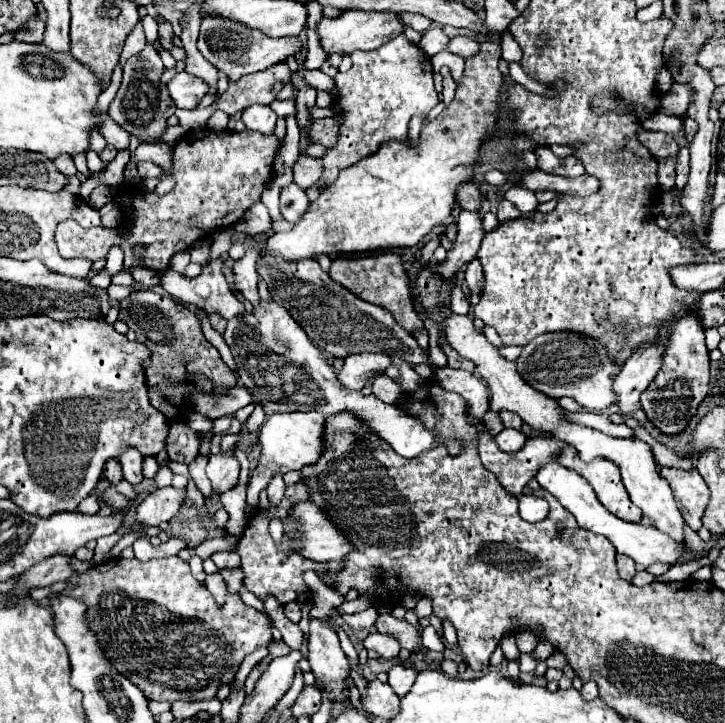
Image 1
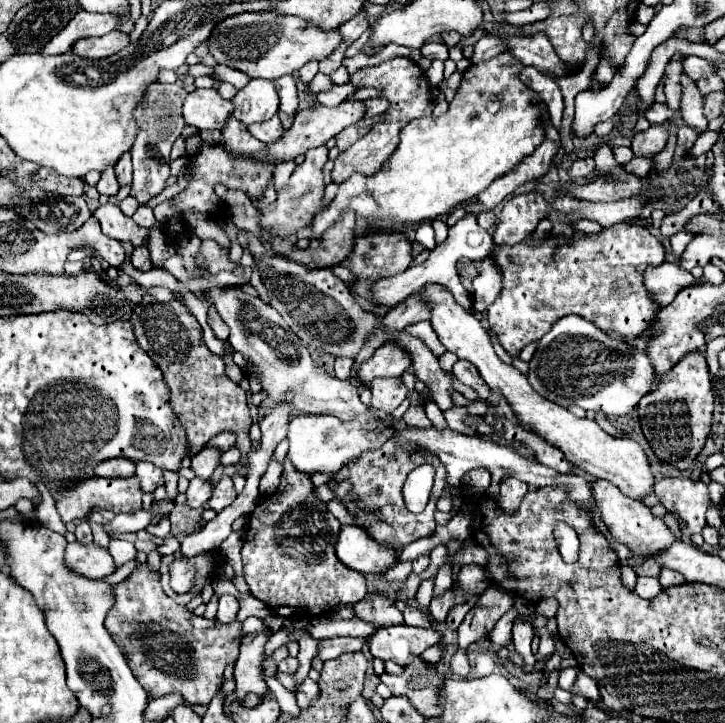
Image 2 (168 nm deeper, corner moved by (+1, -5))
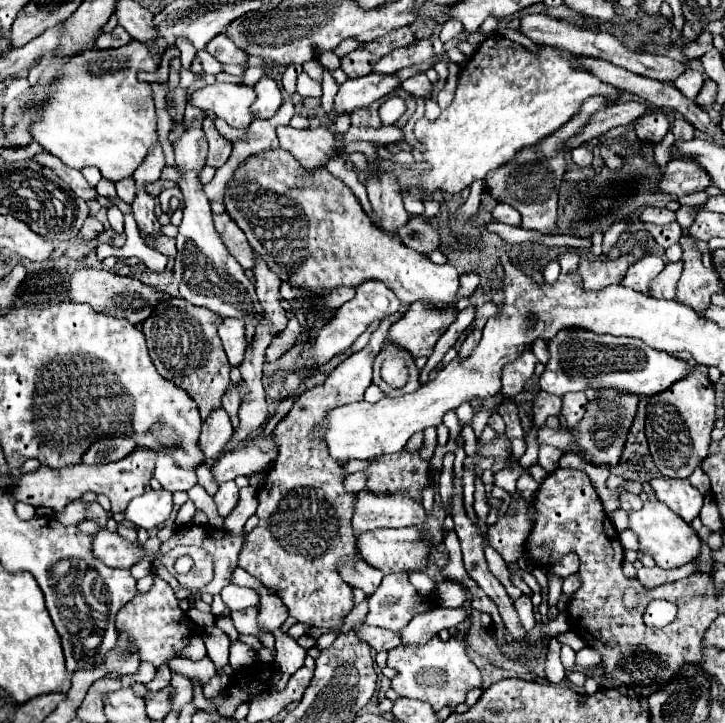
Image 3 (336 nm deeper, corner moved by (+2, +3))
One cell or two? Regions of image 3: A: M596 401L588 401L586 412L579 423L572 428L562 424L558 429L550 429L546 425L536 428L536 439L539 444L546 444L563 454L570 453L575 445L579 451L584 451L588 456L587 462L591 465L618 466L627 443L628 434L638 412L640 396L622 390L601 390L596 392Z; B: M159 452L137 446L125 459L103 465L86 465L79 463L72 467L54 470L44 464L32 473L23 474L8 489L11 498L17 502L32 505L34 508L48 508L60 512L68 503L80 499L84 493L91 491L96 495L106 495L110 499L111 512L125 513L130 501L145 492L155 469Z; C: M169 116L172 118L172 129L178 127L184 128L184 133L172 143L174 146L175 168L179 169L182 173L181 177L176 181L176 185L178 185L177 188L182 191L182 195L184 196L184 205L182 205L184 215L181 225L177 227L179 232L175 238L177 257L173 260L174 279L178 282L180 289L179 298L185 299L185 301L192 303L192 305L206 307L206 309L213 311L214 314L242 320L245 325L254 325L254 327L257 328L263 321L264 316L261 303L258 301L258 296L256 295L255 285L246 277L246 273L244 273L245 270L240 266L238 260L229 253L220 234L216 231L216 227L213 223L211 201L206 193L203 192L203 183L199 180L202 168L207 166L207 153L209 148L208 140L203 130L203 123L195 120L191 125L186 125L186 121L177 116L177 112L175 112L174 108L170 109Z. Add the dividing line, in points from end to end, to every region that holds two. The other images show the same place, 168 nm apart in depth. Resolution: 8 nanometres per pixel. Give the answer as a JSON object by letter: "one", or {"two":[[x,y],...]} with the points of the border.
{"A":"one","B":"one","C":"one"}

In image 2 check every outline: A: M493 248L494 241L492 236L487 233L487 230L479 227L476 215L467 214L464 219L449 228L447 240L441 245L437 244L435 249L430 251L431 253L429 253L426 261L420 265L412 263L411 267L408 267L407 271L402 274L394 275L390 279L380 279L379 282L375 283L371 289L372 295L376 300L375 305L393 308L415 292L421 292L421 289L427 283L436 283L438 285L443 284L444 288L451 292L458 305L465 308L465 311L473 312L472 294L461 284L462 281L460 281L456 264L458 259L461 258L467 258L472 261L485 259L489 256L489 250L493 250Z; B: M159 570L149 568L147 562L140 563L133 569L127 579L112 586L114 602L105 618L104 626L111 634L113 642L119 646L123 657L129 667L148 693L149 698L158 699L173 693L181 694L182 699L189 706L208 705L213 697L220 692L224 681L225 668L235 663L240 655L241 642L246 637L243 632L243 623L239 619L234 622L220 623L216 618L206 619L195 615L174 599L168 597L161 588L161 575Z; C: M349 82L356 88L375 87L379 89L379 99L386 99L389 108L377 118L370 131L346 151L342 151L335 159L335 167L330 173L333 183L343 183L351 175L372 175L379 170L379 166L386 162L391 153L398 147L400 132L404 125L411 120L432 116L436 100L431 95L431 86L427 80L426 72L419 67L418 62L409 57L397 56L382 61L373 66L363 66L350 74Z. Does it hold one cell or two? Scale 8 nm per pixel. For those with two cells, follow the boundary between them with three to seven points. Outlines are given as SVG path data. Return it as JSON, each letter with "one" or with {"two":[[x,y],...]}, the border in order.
{"A":"one","B":"one","C":"one"}

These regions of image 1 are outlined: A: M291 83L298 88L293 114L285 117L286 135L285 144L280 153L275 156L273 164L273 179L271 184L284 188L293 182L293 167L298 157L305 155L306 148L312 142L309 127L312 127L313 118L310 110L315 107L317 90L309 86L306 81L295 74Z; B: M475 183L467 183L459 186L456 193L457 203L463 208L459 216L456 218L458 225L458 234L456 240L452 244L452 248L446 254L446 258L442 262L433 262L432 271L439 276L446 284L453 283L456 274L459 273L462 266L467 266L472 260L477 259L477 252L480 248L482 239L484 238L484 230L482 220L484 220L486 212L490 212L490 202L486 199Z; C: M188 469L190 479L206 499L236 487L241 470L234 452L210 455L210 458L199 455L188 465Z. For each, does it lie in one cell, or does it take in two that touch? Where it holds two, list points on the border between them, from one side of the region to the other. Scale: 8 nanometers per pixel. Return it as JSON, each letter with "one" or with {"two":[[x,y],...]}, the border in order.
{"A":{"two":[[293,113],[299,128],[298,150],[301,154]]},"B":{"two":[[462,209],[476,212],[481,221]]},"C":{"two":[[209,458],[205,471],[214,493]]}}

